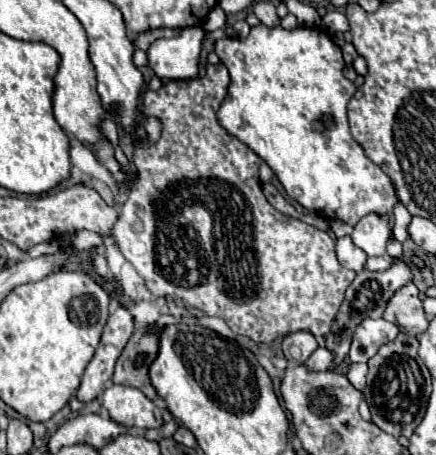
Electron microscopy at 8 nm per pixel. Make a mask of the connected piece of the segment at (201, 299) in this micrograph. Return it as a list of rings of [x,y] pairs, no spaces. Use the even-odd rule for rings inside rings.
[[[208,64],[202,78],[172,80],[158,92],[148,90],[144,94],[144,114],[158,116],[164,128],[156,144],[140,144],[136,148],[136,182],[110,234],[142,276],[146,288],[158,298],[172,300],[188,310],[202,310],[206,316],[218,316],[234,332],[260,344],[298,330],[322,338],[328,334],[356,272],[340,266],[328,232],[280,214],[264,198],[258,176],[260,156],[228,134],[216,120],[216,110],[228,86],[226,66]]]

